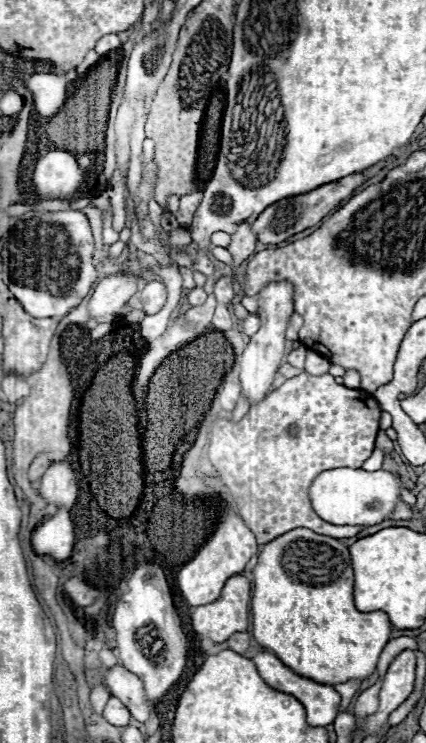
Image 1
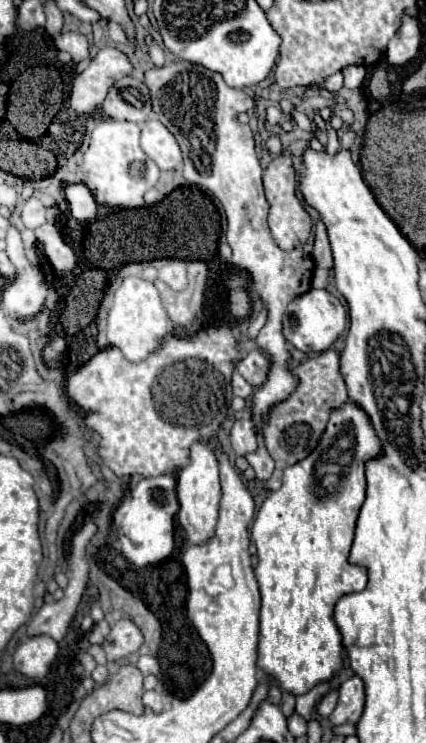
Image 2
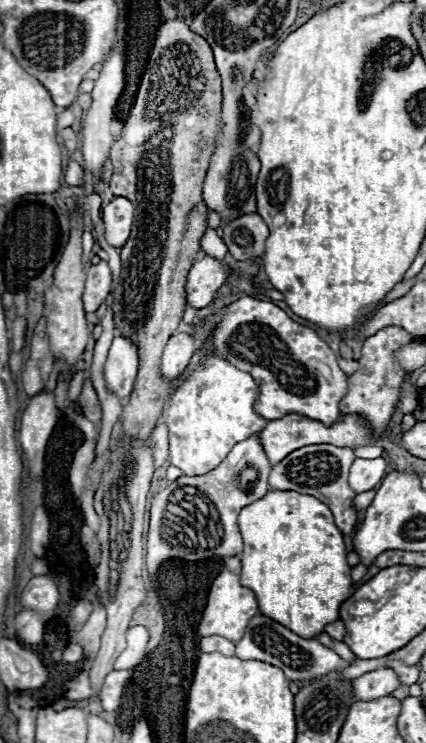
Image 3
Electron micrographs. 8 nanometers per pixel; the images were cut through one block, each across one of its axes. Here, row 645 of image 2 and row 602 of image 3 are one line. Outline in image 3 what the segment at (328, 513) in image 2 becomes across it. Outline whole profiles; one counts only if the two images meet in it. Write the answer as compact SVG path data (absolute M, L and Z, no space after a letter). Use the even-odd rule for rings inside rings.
M270 490L264 498L248 504L238 516L244 550L240 552L240 584L254 590L260 612L278 624L286 626L302 638L316 638L324 628L340 618L340 604L352 594L350 566L346 560L346 546L342 532L334 524L332 512L314 496L298 494L292 490Z

